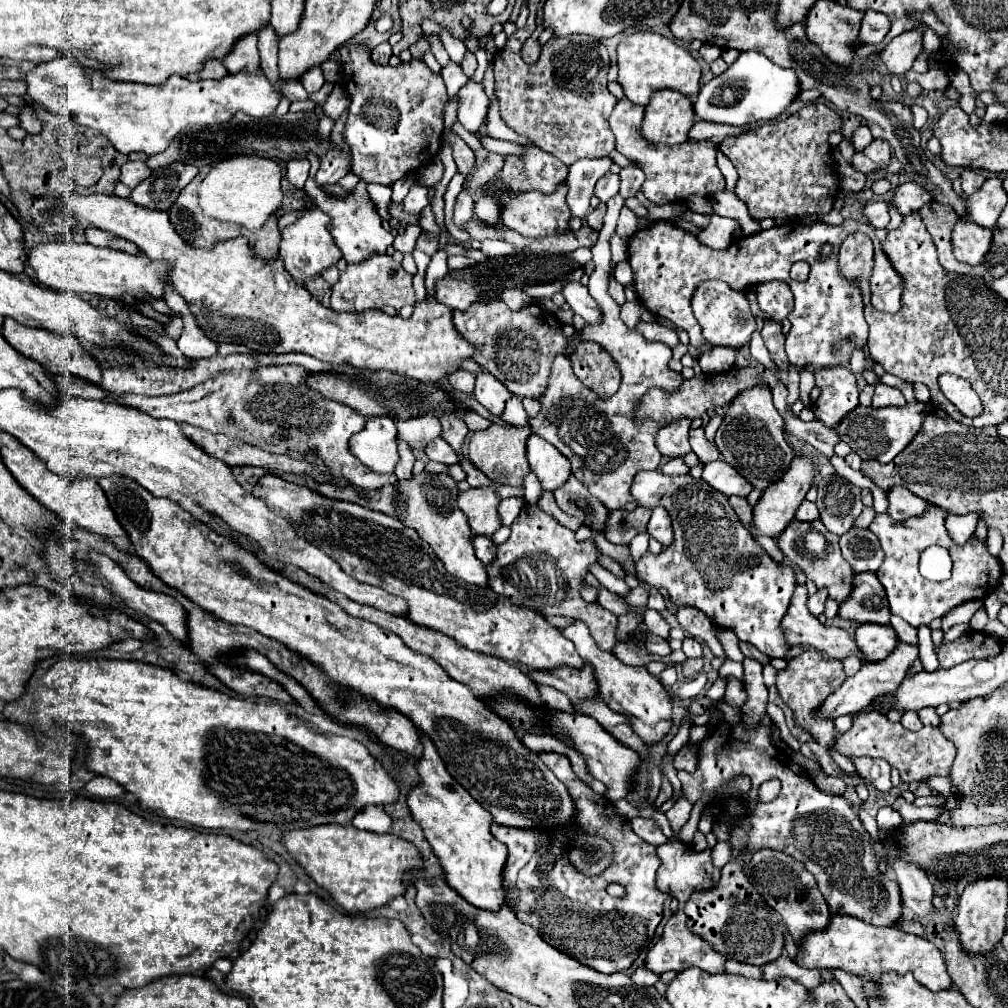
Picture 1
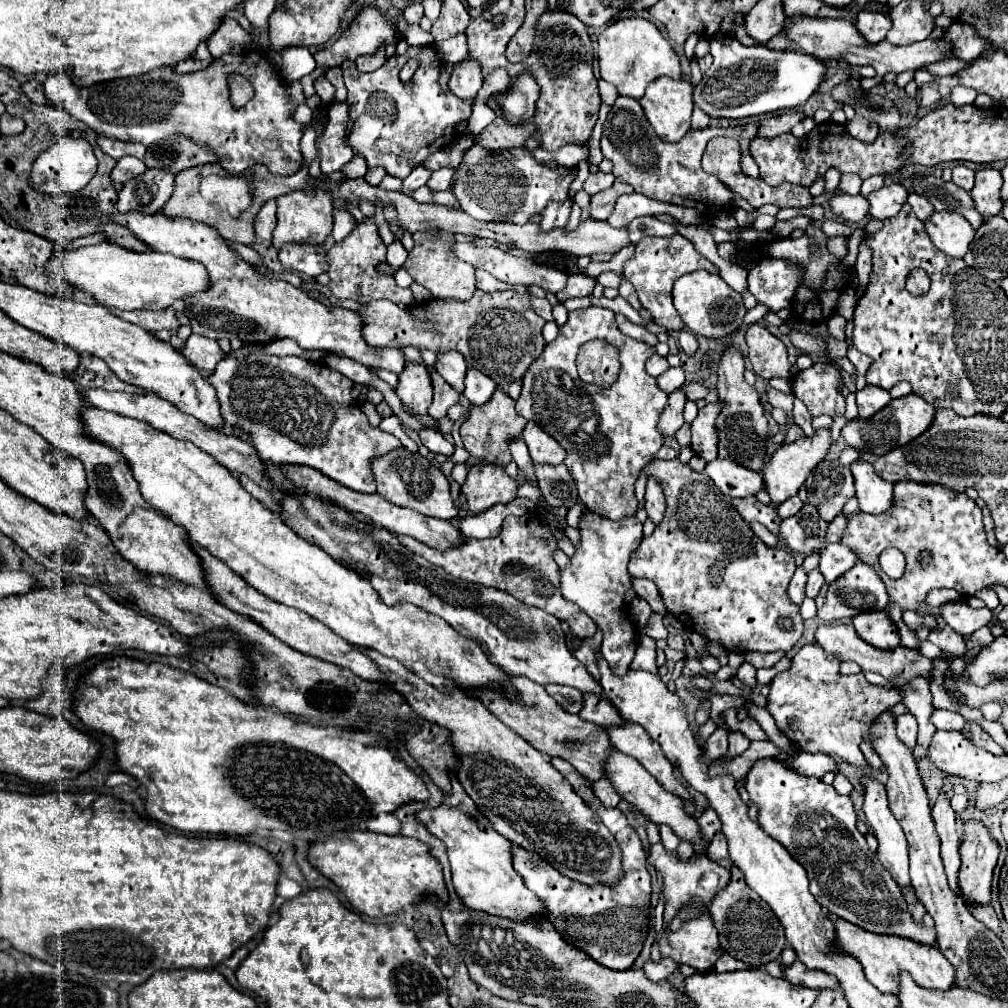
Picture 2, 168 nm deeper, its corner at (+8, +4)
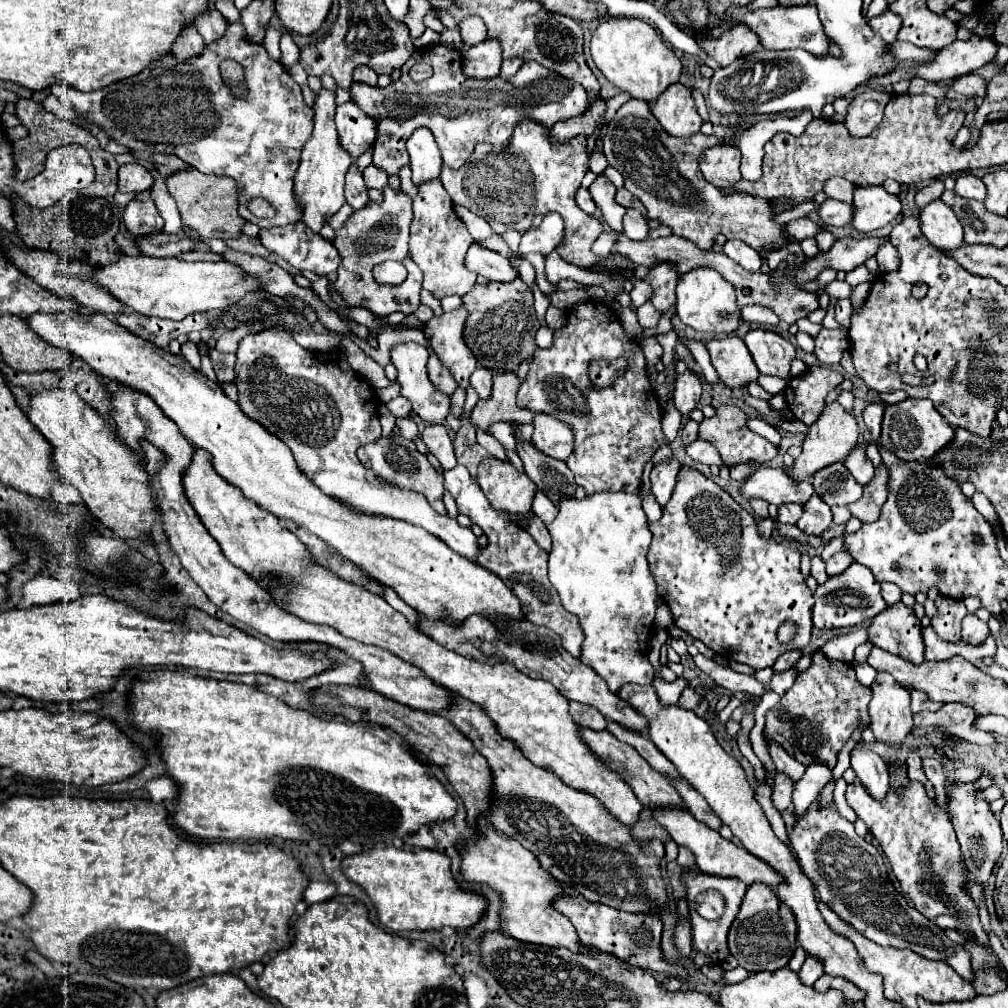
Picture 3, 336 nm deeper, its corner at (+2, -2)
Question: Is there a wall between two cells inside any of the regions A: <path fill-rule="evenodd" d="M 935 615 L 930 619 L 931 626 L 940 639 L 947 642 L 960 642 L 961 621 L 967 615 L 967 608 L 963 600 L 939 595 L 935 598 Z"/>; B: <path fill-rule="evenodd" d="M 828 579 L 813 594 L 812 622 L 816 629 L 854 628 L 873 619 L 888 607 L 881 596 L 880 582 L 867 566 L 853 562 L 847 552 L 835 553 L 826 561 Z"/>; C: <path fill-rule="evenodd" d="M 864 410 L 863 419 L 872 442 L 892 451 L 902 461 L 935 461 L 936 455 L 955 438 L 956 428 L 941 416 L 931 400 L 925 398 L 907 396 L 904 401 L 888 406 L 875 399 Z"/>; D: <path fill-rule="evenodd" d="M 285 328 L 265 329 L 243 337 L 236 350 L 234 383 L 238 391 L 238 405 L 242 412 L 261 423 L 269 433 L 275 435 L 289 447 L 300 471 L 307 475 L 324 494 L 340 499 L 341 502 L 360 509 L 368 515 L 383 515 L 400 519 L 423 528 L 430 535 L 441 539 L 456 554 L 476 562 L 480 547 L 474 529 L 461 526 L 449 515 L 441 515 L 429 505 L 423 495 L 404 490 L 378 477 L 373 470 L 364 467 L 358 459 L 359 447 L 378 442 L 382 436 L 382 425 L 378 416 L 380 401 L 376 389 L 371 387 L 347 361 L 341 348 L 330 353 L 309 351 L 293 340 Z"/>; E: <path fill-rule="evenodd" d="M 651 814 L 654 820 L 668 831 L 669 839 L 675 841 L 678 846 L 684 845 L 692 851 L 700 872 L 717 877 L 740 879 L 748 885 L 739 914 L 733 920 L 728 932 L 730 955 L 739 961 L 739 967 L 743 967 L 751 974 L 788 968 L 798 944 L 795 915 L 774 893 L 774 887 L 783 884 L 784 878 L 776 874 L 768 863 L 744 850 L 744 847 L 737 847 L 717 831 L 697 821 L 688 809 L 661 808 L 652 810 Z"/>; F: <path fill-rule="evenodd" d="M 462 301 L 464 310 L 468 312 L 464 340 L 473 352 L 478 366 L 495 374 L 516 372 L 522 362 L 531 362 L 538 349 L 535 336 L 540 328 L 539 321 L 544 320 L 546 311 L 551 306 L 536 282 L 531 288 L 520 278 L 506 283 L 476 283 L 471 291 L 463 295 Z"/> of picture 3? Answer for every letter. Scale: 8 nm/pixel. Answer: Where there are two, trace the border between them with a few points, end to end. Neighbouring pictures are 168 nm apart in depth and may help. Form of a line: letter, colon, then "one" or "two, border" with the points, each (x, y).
A: one
B: two, border (852, 561), (841, 573), (828, 576)
C: two, border (886, 406), (881, 419), (881, 432), (878, 443)
D: one
E: two, border (748, 886), (753, 882), (763, 882), (773, 888)
F: two, border (530, 288), (533, 299), (532, 308), (538, 321)

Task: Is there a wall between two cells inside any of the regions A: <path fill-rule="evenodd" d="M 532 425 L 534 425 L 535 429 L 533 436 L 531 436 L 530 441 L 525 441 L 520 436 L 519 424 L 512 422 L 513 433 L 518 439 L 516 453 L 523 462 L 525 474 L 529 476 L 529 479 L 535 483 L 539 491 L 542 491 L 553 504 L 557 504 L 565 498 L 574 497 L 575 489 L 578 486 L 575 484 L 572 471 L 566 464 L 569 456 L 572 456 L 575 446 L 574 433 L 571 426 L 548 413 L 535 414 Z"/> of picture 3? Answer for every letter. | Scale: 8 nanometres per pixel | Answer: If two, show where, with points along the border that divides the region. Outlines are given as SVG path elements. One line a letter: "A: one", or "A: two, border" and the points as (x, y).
A: two, border (529, 441), (544, 454), (559, 458), (565, 462)

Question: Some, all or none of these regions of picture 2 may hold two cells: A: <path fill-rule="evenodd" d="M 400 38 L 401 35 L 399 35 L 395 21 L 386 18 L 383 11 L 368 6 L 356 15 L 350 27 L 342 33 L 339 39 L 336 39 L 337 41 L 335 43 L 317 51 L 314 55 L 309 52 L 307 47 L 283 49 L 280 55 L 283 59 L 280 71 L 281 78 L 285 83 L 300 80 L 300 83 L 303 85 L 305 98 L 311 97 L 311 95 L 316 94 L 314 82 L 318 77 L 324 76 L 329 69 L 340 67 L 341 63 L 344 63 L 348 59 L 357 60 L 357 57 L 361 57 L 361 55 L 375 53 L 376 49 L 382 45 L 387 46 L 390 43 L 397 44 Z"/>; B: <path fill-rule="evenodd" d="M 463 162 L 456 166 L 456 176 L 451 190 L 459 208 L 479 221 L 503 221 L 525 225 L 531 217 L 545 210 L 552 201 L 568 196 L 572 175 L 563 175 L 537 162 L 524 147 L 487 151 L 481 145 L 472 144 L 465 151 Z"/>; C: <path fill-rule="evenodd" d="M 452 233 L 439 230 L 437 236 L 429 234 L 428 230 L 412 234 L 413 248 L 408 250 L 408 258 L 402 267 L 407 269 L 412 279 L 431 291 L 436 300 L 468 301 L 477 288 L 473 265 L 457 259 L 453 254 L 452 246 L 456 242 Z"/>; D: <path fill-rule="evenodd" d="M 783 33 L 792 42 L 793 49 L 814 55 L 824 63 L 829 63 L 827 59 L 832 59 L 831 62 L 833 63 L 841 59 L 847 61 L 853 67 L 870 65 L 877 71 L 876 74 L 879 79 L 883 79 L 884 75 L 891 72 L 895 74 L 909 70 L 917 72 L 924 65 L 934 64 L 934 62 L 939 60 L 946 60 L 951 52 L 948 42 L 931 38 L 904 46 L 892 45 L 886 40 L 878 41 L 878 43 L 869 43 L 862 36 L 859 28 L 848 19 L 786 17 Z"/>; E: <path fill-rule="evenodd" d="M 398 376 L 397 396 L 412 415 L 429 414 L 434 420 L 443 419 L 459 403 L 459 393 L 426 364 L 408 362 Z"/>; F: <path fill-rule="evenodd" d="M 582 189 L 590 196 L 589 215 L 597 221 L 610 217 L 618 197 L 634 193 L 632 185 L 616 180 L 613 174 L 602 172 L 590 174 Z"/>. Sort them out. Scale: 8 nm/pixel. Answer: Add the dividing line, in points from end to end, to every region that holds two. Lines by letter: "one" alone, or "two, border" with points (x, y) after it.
A: two, border (314, 55), (313, 58), (316, 66), (308, 75), (300, 80)
B: one
C: one
D: one
E: two, border (430, 371), (429, 376), (433, 394), (428, 406), (428, 413)
F: two, border (615, 179), (610, 186), (590, 196)

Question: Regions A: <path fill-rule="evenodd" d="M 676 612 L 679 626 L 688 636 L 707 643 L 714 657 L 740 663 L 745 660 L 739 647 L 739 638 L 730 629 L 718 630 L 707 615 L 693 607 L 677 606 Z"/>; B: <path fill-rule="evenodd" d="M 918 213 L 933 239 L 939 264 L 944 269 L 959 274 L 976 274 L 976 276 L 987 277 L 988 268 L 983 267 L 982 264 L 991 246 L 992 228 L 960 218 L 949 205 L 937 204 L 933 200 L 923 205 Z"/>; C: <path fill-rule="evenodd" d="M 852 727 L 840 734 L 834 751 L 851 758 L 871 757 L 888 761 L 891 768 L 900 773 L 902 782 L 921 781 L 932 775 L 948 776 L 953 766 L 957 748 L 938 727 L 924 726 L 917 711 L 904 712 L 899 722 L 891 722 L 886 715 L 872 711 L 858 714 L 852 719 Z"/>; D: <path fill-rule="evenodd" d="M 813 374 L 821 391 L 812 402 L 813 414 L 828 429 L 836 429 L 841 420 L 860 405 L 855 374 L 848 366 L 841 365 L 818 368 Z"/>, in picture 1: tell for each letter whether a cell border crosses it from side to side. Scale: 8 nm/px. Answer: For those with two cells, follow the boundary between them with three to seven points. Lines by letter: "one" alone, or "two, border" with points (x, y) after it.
A: two, border (718, 630), (715, 633), (716, 639), (721, 644), (726, 657)
B: two, border (960, 218), (952, 227), (949, 237), (952, 254), (966, 264), (981, 265)
C: two, border (900, 724), (909, 730), (918, 730), (923, 727)
D: one

